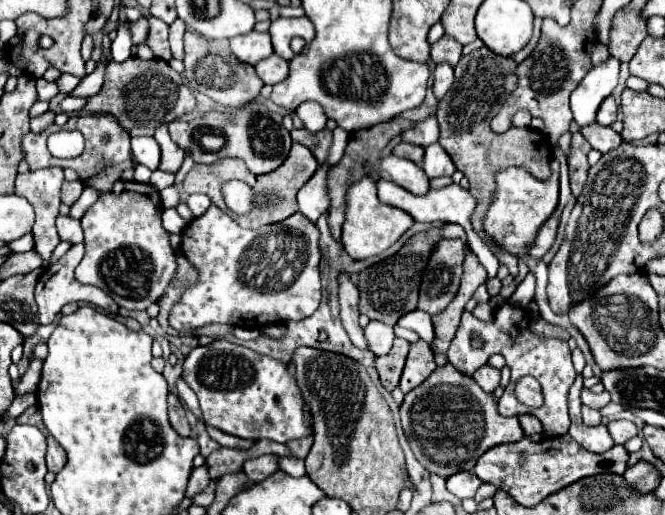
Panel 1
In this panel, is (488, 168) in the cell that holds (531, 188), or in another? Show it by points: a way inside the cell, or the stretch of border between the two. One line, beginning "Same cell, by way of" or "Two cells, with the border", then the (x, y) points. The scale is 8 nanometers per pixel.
Two cells, with the border (487, 211), (496, 195), (496, 176), (499, 171), (509, 167), (520, 167), (528, 171), (539, 181), (546, 181), (551, 176), (550, 162), (554, 158)

